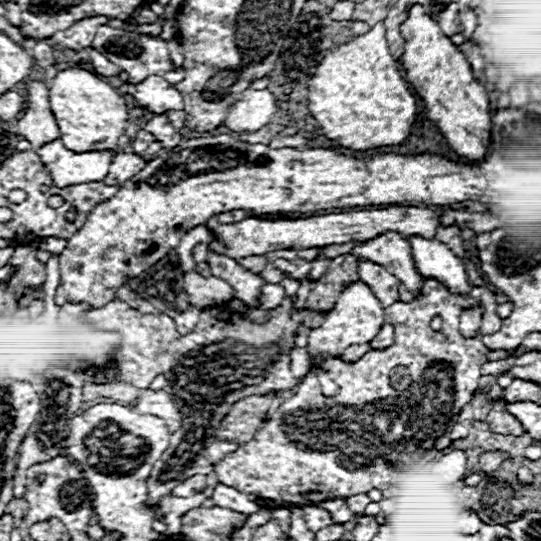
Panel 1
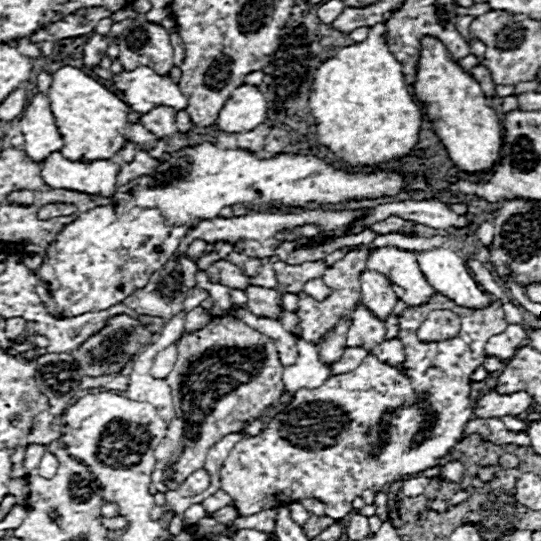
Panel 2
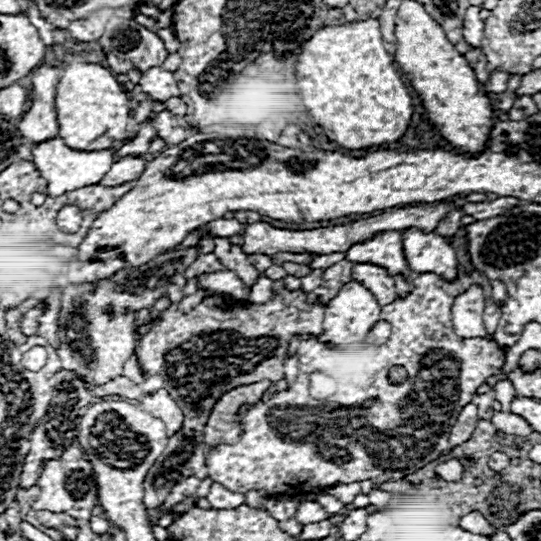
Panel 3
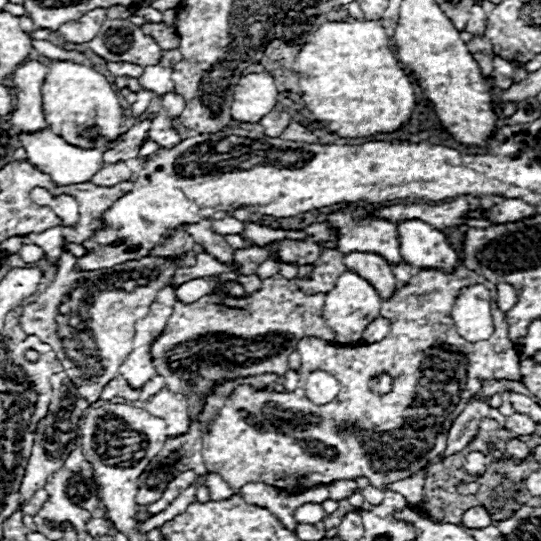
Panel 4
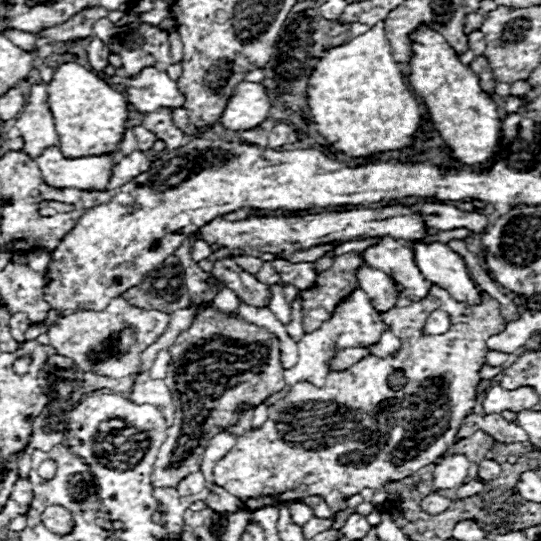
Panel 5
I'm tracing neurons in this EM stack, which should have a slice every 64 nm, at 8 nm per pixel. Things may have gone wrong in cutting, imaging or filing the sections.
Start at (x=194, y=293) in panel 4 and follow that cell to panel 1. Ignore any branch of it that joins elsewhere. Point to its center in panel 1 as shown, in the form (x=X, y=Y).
(x=185, y=323)

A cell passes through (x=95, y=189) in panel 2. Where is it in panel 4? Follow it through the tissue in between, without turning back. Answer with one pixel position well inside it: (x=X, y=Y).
(x=65, y=164)

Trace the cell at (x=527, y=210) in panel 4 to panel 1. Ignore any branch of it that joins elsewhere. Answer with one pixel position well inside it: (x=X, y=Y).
(x=481, y=223)

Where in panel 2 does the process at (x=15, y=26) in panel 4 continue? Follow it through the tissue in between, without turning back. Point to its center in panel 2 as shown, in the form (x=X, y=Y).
(x=5, y=69)

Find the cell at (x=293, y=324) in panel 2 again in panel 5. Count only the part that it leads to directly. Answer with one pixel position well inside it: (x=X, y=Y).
(x=279, y=305)

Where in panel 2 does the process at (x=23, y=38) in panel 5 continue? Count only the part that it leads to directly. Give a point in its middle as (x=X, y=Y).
(x=24, y=46)

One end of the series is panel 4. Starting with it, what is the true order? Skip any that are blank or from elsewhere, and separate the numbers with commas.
4, 3, 1, 5, 2

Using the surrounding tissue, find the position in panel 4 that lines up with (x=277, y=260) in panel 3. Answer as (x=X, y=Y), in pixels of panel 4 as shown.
(x=270, y=257)

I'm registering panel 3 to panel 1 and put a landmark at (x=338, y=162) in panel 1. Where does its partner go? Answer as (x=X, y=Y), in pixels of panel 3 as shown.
(x=338, y=169)

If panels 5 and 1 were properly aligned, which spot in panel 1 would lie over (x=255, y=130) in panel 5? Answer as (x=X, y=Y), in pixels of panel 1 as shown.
(x=255, y=134)

